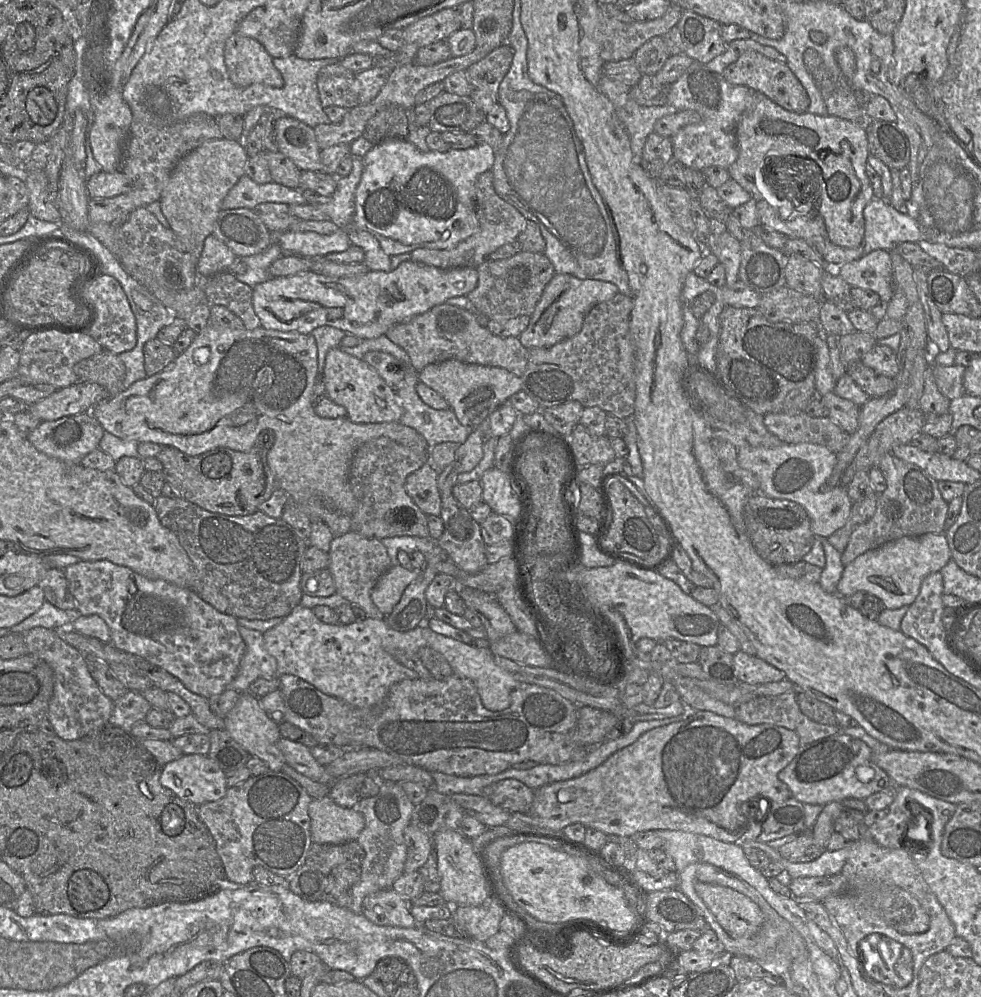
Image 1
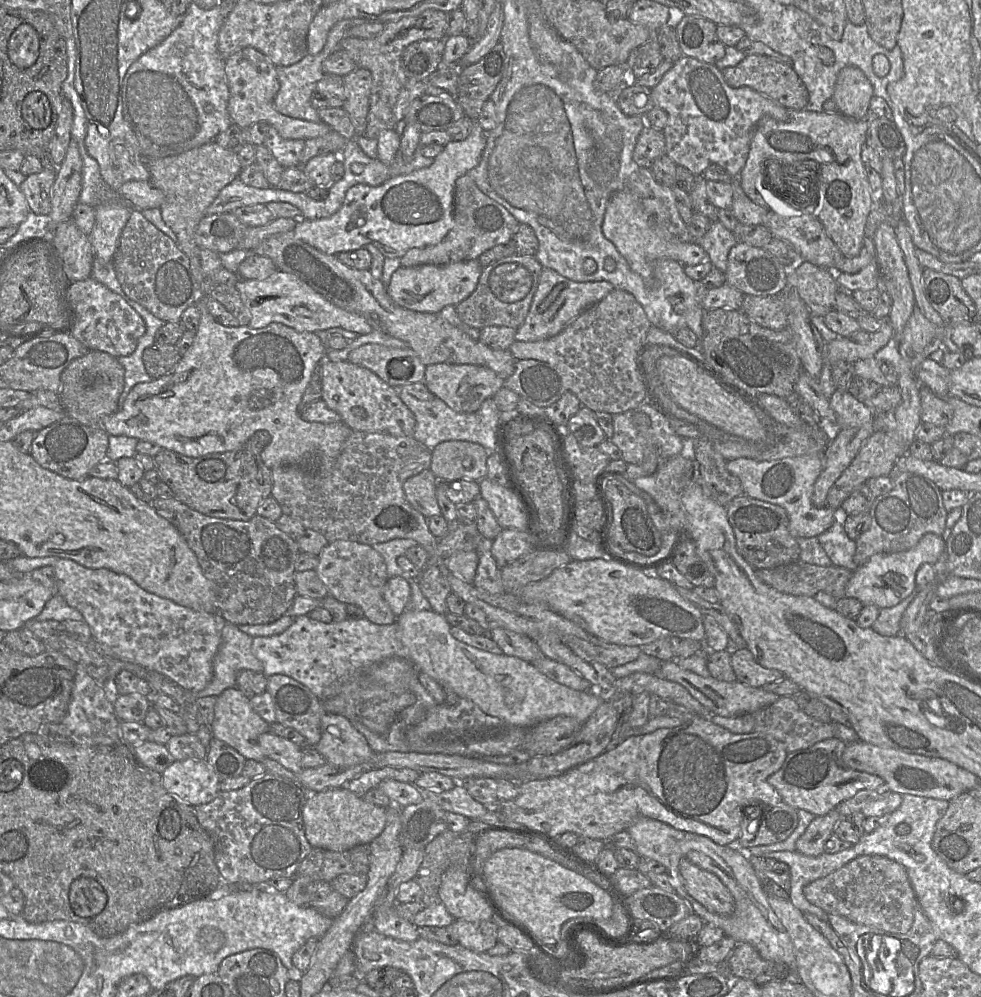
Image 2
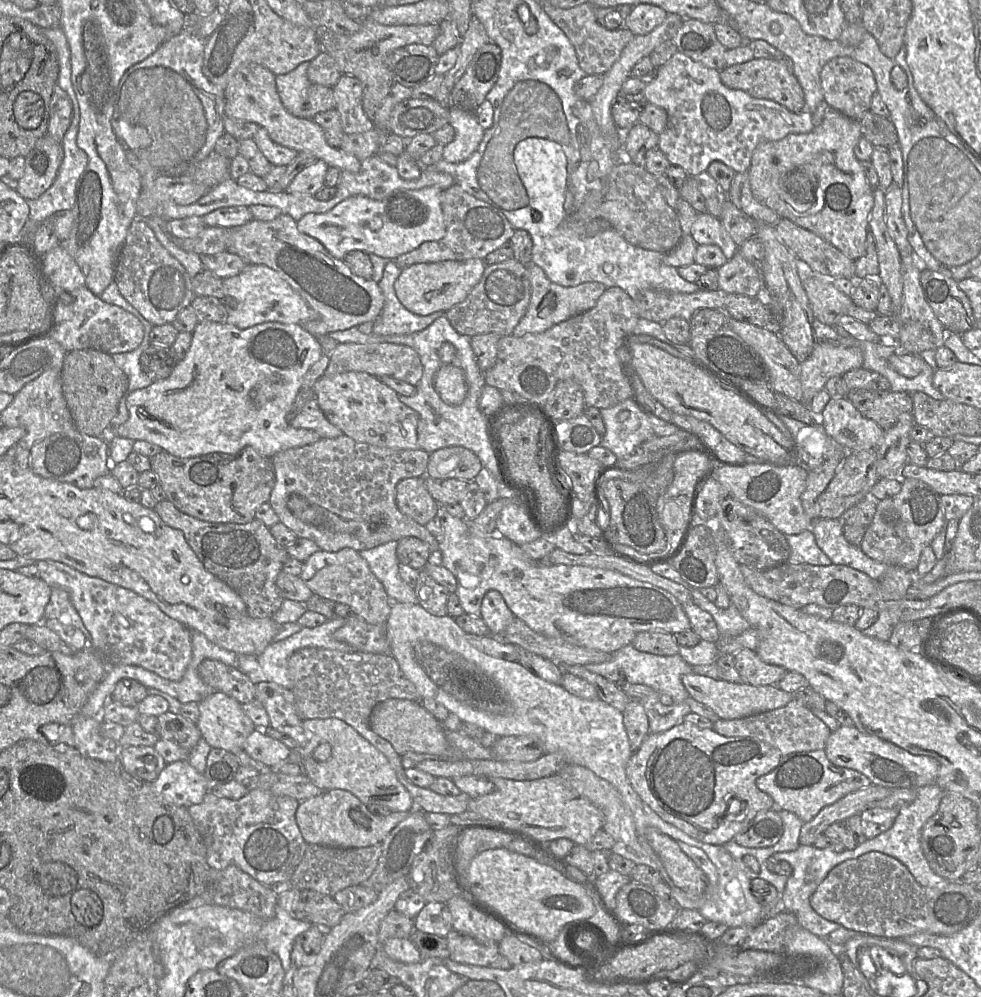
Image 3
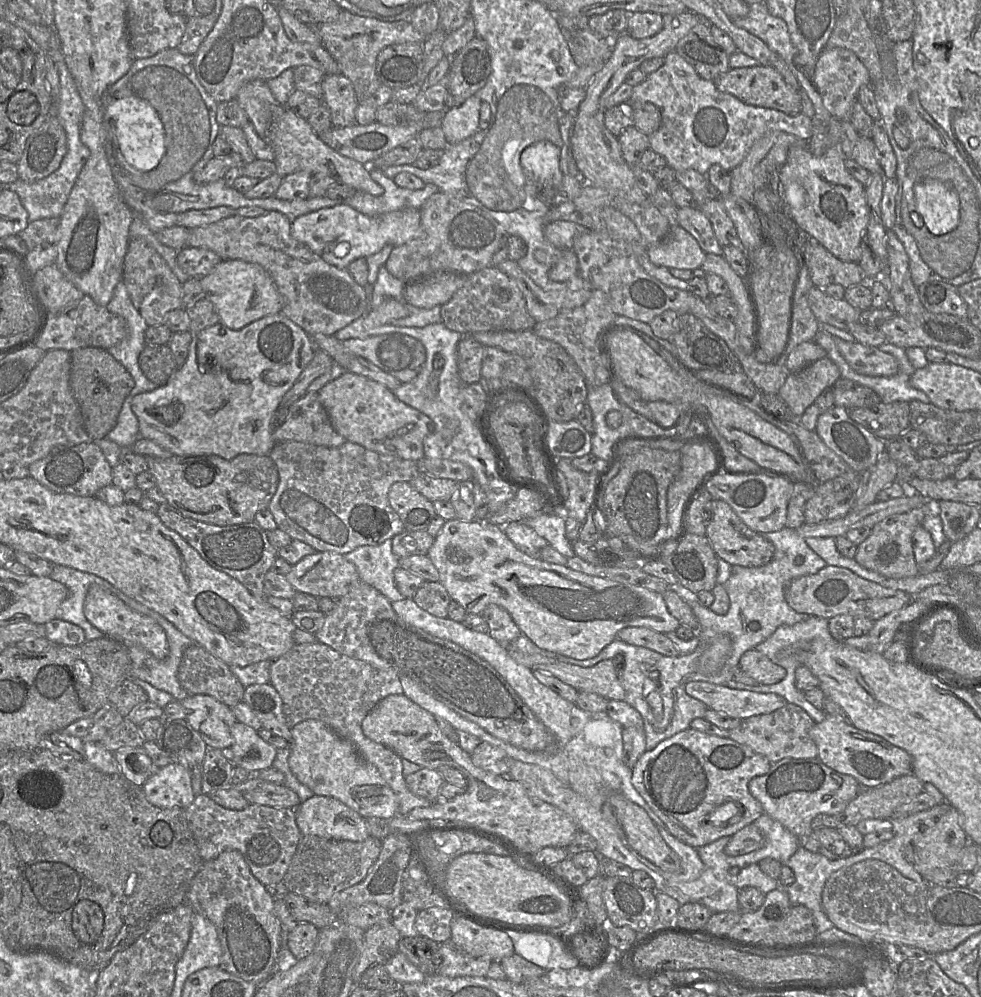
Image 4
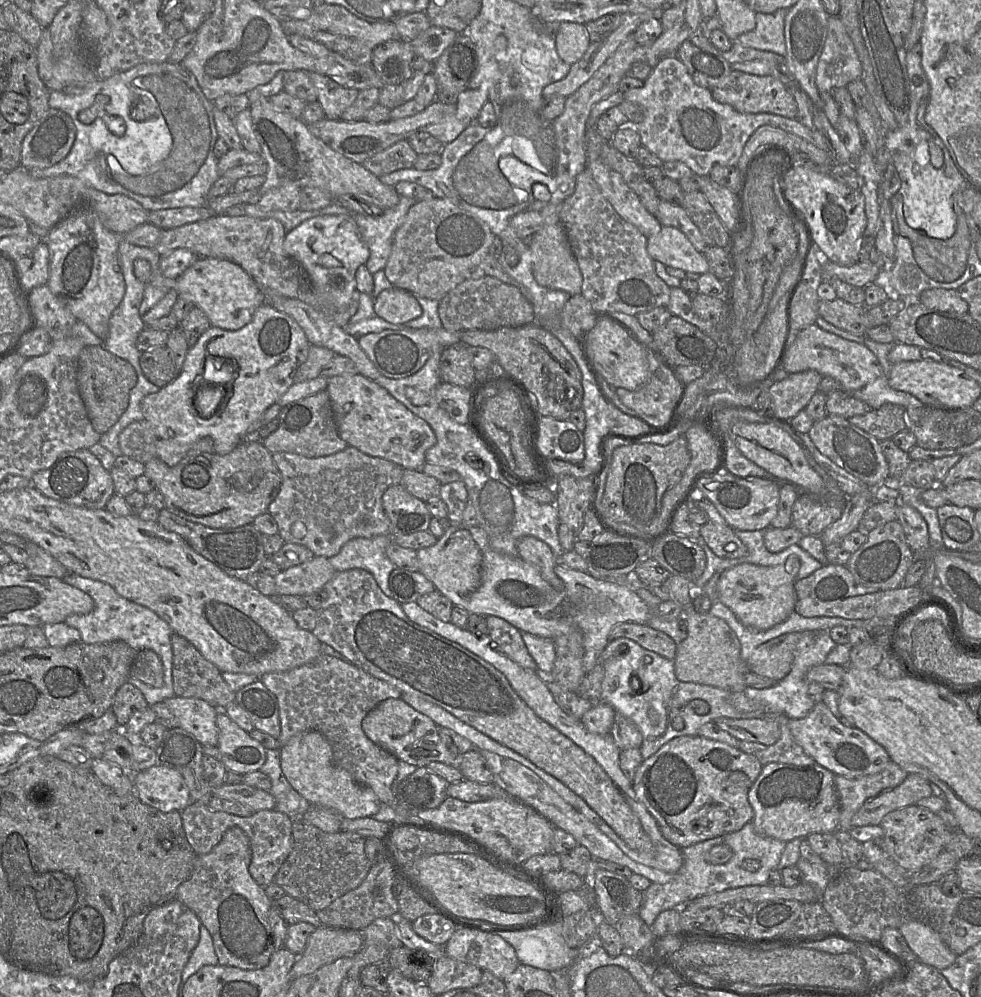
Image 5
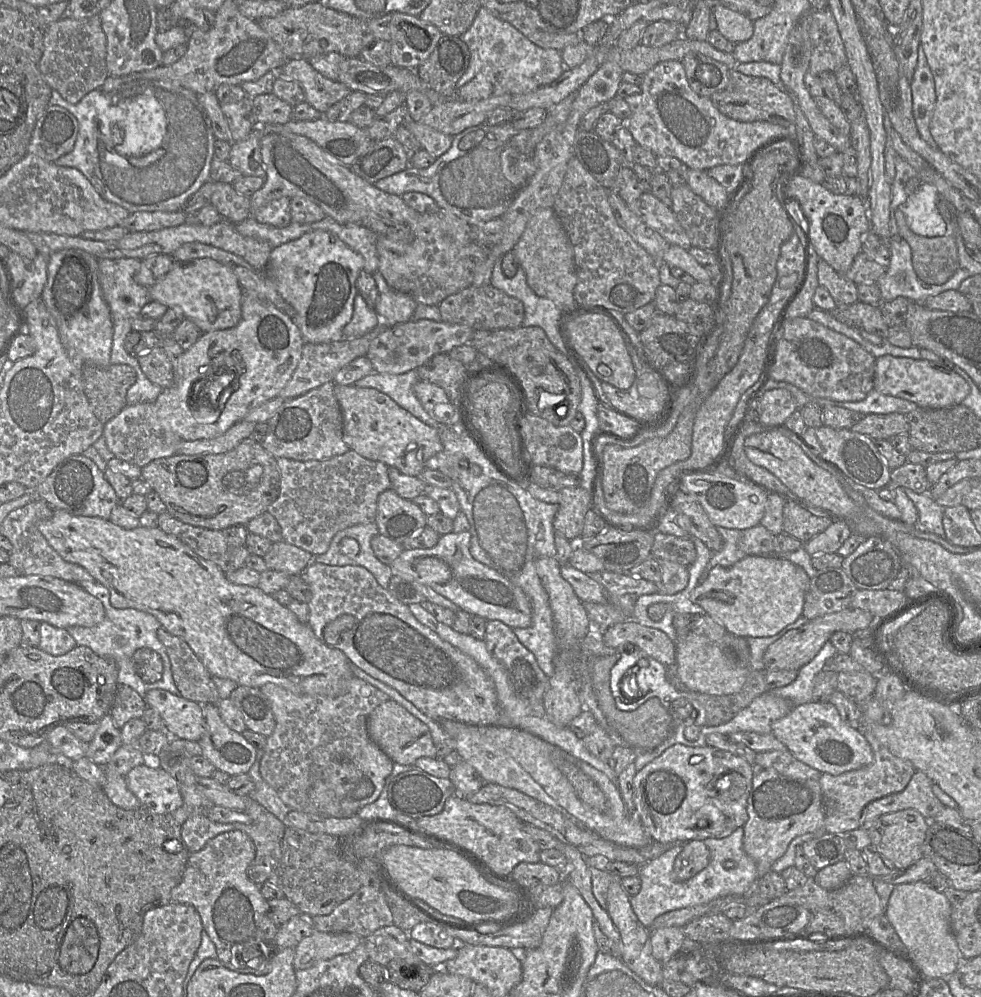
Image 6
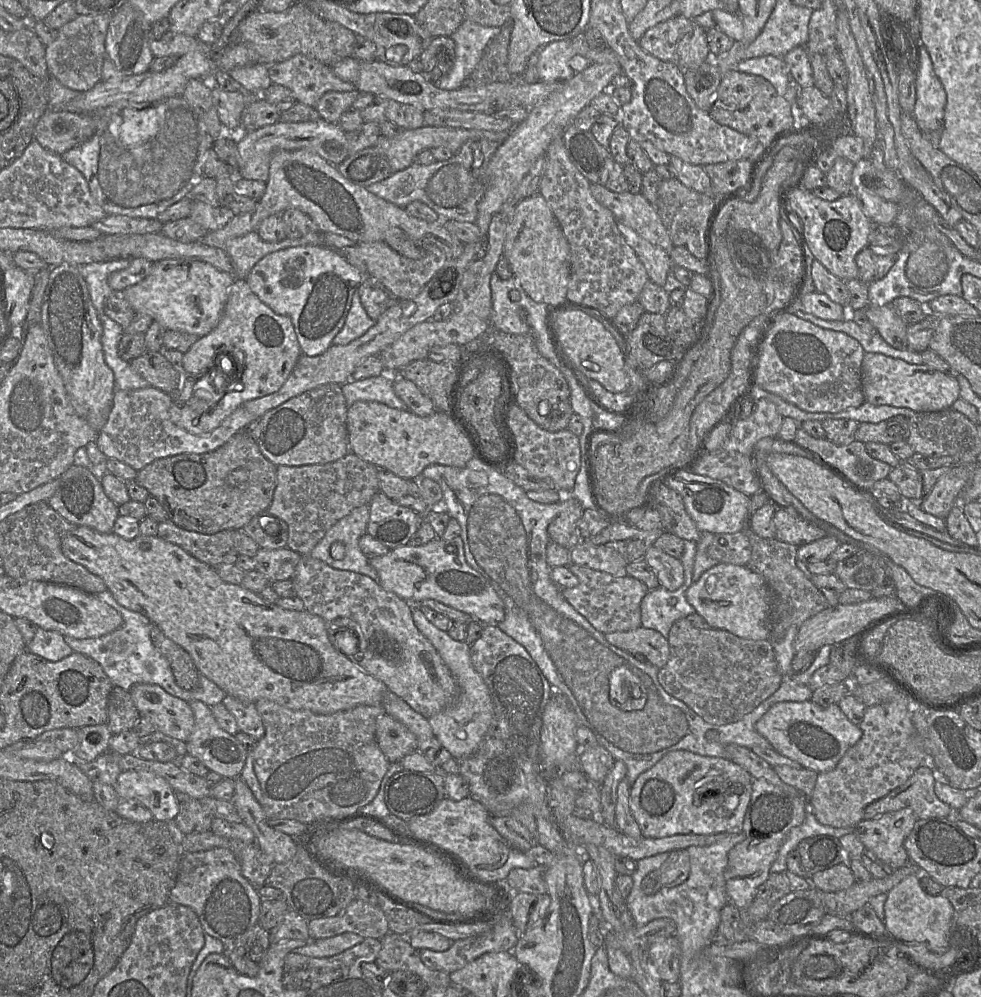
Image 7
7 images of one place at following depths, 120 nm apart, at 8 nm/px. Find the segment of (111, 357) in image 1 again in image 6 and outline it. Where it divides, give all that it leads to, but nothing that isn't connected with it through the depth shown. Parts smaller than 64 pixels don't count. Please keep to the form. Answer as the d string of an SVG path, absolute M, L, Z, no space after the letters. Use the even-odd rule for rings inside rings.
M87 363L82 375L84 394L94 415L103 424L126 406L127 391L136 381L135 370L126 364L101 368Z

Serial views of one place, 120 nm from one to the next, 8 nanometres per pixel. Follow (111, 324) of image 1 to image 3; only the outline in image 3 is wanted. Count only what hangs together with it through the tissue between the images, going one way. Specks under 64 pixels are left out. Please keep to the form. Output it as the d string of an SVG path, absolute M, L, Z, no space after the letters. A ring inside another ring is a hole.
M86 286L69 294L62 293L60 298L47 338L52 337L66 352L95 349L113 355L133 351L141 344L144 338L142 323L121 307L104 302Z

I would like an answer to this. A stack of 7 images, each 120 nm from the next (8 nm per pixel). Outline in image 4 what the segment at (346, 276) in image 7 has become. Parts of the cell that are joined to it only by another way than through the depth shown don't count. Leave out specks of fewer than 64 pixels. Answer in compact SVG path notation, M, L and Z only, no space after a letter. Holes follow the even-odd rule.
M339 204L299 216L291 224L291 235L319 255L325 262L339 269L358 259L379 252L385 245L402 245L422 234L420 209L406 208L370 217L349 205Z

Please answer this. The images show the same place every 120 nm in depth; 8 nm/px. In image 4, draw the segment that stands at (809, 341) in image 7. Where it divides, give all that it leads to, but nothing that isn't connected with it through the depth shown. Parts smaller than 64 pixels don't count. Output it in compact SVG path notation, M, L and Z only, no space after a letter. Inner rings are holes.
M820 329L813 341L826 351L838 351L850 367L866 376L892 376L899 372L897 359L876 346L848 342Z

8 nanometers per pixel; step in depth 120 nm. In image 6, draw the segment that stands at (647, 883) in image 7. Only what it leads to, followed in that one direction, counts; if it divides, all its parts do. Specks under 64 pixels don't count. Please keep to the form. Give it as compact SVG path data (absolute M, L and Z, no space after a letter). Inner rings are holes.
M691 840L683 844L674 861L673 878L685 881L704 869L710 861L710 851L702 840Z

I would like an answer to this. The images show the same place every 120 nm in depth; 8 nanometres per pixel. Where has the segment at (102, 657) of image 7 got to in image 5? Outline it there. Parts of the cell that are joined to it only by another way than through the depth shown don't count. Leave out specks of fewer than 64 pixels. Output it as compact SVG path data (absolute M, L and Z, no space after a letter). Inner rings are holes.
M68 573L61 580L82 590L94 601L95 607L89 614L72 614L65 619L65 623L68 626L75 628L80 632L80 642L85 644L97 644L111 641L122 641L136 651L154 651L160 657L163 664L164 685L161 688L153 688L131 676L127 681L141 691L149 707L174 697L173 651L171 645L171 636L174 634L174 631L169 624L149 608L121 597L115 589L107 583L83 578L74 573Z

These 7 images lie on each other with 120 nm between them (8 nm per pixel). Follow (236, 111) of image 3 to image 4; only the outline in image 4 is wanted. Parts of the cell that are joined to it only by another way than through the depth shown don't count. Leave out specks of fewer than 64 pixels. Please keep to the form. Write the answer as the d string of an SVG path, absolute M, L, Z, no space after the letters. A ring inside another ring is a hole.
M267 81L247 82L239 89L235 99L246 112L257 134L272 148L275 155L273 161L276 165L276 173L283 178L299 171L308 171L312 175L325 174L340 184L373 196L380 196L384 193L384 189L371 178L367 165L343 156L327 146L307 119L275 99Z

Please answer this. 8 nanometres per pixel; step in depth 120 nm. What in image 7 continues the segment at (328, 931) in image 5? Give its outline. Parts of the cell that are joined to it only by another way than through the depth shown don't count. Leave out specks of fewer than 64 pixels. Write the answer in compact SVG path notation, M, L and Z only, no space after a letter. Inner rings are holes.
M343 933L329 938L310 940L293 952L309 957L331 957L363 942L363 940L364 938L358 934Z

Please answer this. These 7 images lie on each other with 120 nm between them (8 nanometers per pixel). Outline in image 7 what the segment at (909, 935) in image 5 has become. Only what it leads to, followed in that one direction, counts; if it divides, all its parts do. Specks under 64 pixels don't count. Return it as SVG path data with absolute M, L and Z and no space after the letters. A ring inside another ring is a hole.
M912 874L905 877L899 884L894 886L888 893L884 904L884 924L886 934L894 937L894 941L914 944L922 944L930 950L943 953L949 949L948 938L956 926L956 911L945 894L930 895L923 890L920 884L920 875Z

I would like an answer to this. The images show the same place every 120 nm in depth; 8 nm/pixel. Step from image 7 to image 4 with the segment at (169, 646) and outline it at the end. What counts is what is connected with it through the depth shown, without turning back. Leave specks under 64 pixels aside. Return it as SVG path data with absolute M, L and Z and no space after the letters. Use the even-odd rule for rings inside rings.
M197 644L190 645L183 652L177 678L188 696L209 695L230 708L242 702L245 687L232 673L230 666Z

